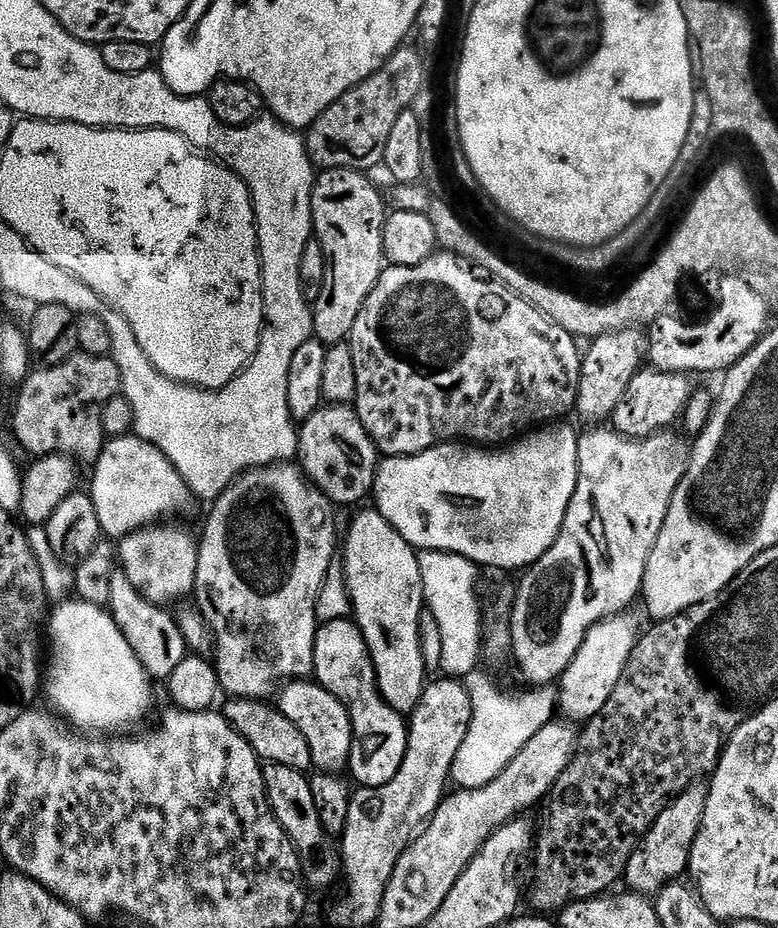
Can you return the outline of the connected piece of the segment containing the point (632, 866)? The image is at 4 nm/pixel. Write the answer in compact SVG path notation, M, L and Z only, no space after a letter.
M695 782L665 805L652 827L643 836L639 846L626 861L624 884L631 893L643 897L655 896L668 883L677 881L687 871L689 854L692 852L698 830L705 814L709 787Z

